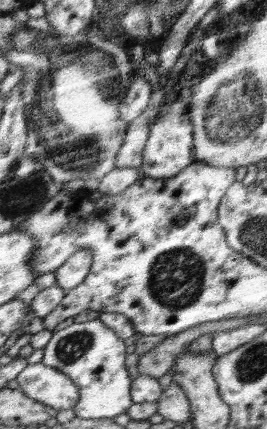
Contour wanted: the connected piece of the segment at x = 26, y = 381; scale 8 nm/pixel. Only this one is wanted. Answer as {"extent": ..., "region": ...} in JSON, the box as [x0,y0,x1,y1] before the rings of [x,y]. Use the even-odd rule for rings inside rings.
{"extent":[17,361,81,410],"region":[[[44,361],[28,366],[17,381],[27,396],[58,410],[75,409],[81,400],[80,386]]]}

